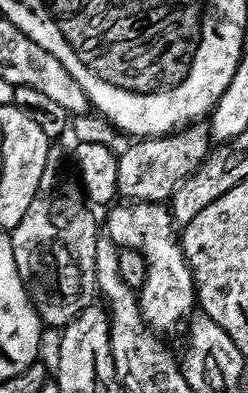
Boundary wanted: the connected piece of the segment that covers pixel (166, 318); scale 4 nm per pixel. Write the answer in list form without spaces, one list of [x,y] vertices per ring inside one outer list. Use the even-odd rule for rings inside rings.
[[[133,201],[131,203],[116,203],[107,210],[108,218],[103,218],[102,225],[106,228],[106,236],[121,249],[133,249],[140,252],[146,263],[144,285],[138,290],[140,298],[140,310],[144,316],[144,322],[157,334],[165,335],[171,329],[176,329],[185,319],[191,318],[197,308],[196,285],[192,281],[192,272],[188,266],[188,260],[184,258],[184,248],[180,245],[177,226],[174,224],[172,213],[167,204],[159,201]]]

